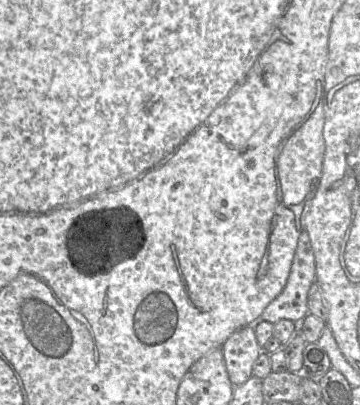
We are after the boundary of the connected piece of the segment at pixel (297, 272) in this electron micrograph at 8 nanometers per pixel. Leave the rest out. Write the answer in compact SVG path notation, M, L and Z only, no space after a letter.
M302 231L287 282L281 293L264 309L261 320L273 325L282 319L300 323L309 313L308 293L315 280L314 252L307 231Z

